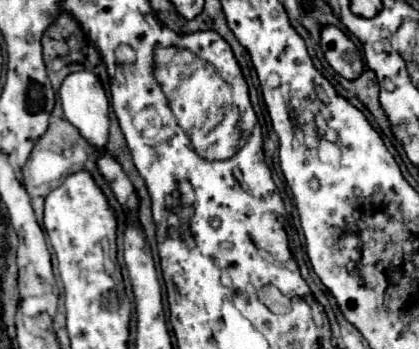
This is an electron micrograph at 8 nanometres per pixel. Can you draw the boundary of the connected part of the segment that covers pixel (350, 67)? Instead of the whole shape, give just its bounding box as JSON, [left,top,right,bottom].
[321,26,363,80]

